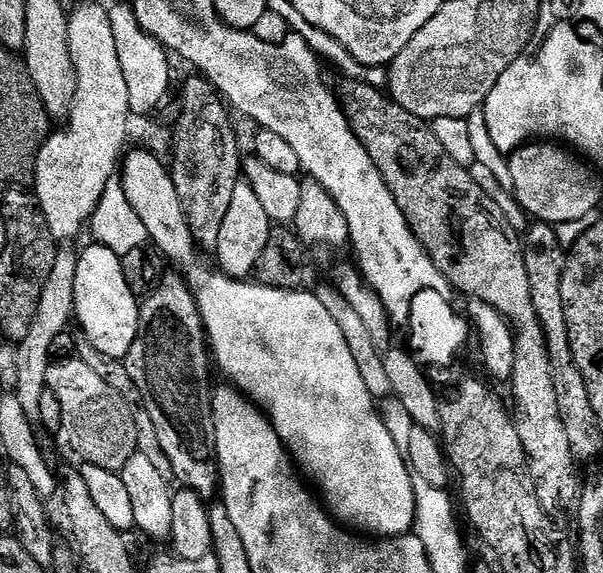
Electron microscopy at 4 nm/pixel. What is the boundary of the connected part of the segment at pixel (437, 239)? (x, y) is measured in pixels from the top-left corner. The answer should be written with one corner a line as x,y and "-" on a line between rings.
347,80
344,85
343,92
341,88
343,113
351,123
353,134
357,134
369,158
373,158
373,166
377,166
381,178
385,178
385,186
389,186
397,206
401,206
401,214
405,214
413,234
437,270
441,270
456,293
493,306
513,325
515,361
509,387
515,395
514,411
517,416
519,411
517,423
521,446
527,455
527,469
537,490
537,502
541,502
548,514
563,512
566,508
574,509
581,495
581,480
575,477
577,461
569,446
565,426
561,418
557,418
557,394
553,390
553,366
549,362
547,335
543,332
539,315
535,313
520,233
509,226
505,214
501,214
501,206
497,206
497,202
493,202
493,198
489,198
489,194
485,194
485,190
473,182
470,171
457,163
445,150
445,146
441,146
434,127
428,121
417,118
417,114
409,114
409,110
402,108
396,100
388,98
380,89
370,88
362,80

